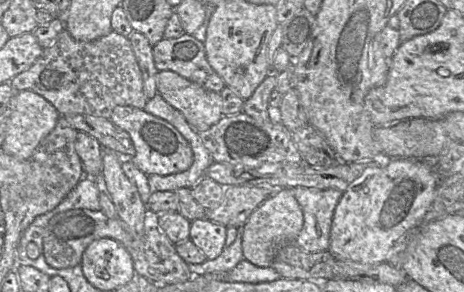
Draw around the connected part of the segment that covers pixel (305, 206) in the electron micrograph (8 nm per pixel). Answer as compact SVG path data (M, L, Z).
M289 188L299 203L304 218L301 232L295 238L308 253L327 251L335 208L342 193L336 189Z

